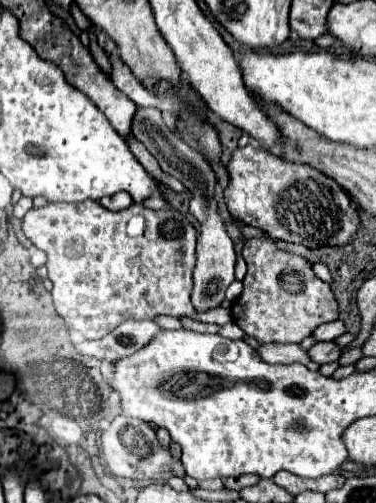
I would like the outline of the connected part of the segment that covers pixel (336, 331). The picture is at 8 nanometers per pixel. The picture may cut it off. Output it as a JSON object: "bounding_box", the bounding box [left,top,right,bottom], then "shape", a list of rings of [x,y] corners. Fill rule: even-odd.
{"bounding_box":[313,319,345,341],"shape":[[[337,319],[337,321],[333,321],[333,323],[323,323],[323,325],[319,325],[315,331],[313,331],[313,339],[315,341],[333,341],[333,339],[337,339],[339,335],[343,335],[345,333],[345,325]]]}

